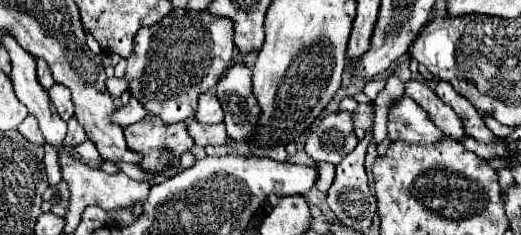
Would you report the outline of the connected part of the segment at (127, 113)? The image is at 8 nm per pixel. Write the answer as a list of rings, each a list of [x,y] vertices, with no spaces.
[[[130,97],[130,103],[124,105],[124,107],[118,107],[118,109],[112,113],[110,119],[112,119],[112,123],[116,123],[116,125],[120,125],[120,127],[126,127],[126,125],[132,125],[132,123],[144,119],[146,113],[148,113],[148,111],[138,103],[138,99]]]

